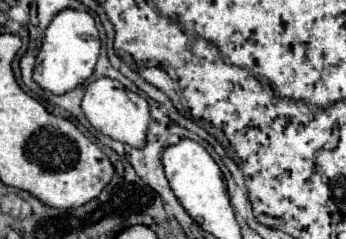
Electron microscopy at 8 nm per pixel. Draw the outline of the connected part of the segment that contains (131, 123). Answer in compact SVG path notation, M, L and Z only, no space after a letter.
M105 77L91 81L85 89L81 109L83 109L85 117L89 119L89 123L103 135L123 141L131 147L145 145L145 133L147 133L147 125L149 125L149 103L141 95L125 89L119 81L105 79Z

